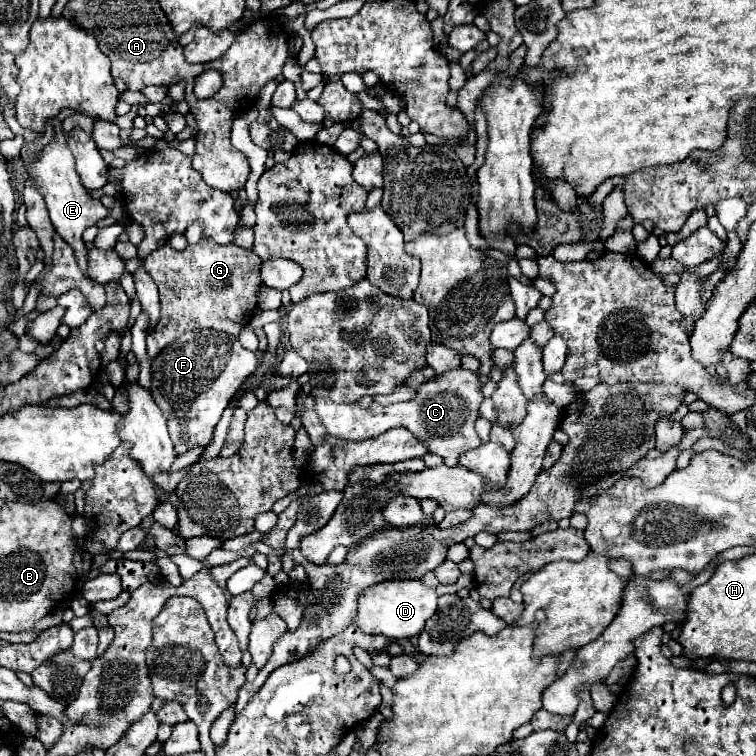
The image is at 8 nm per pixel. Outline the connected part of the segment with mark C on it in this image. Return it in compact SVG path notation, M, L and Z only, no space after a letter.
M456 367L424 381L410 401L392 405L378 405L372 401L368 407L362 407L360 403L334 403L328 397L314 397L314 411L332 437L362 441L378 437L392 427L406 427L414 437L418 437L422 445L430 449L430 453L440 455L446 465L458 465L458 459L464 451L476 449L482 443L474 431L474 423L480 417L478 407L482 399L484 397L478 387L476 373L464 367Z

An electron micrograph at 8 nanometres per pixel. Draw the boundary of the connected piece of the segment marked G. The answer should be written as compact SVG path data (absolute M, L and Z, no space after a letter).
M202 237L196 245L188 245L184 251L176 251L168 245L152 251L144 259L144 267L160 289L162 315L154 333L148 335L150 359L154 359L166 345L182 337L186 331L208 329L208 319L212 317L220 317L214 329L228 329L234 323L238 323L240 329L246 327L258 307L256 295L262 287L258 273L260 263L262 259L254 251L234 243L220 245L212 237Z

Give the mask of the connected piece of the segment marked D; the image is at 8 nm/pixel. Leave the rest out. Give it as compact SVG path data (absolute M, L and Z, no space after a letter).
M394 579L378 583L358 599L358 627L366 633L382 633L390 639L408 639L424 629L424 623L438 609L438 593L422 579Z

